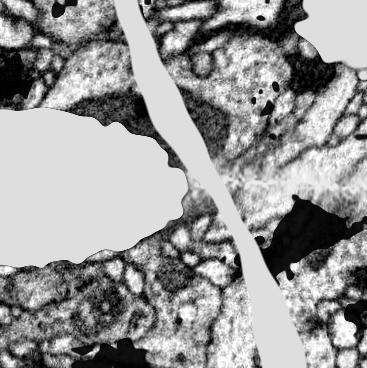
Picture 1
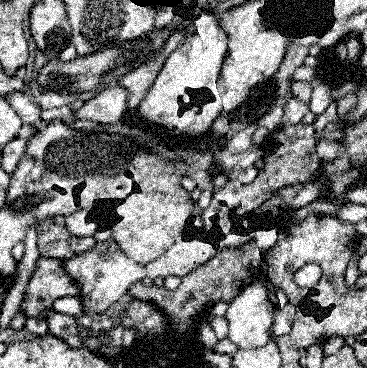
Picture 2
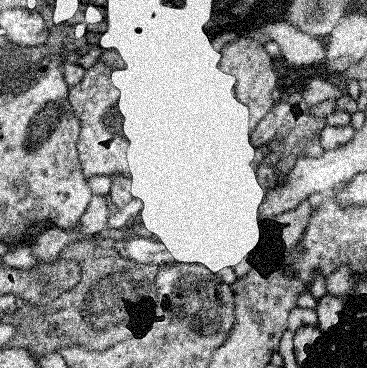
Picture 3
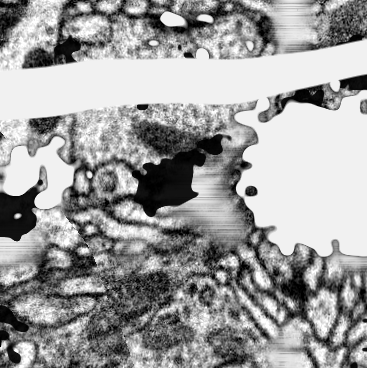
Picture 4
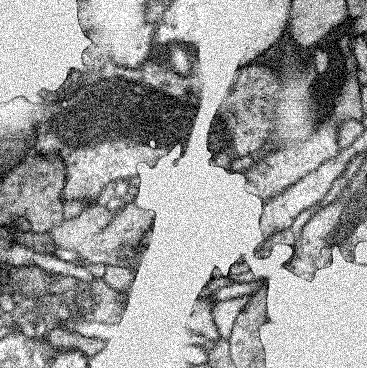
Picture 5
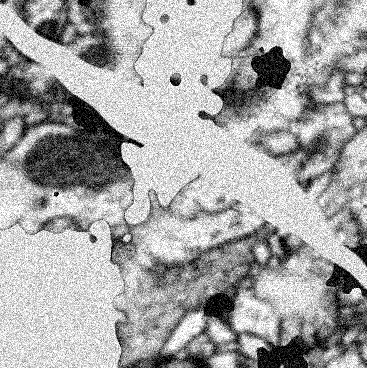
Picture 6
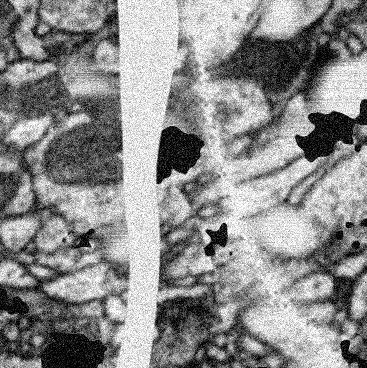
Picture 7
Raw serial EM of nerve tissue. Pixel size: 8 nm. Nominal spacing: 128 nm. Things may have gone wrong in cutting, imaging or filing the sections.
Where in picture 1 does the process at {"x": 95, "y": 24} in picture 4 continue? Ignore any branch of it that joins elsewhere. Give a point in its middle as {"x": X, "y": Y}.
{"x": 35, "y": 96}

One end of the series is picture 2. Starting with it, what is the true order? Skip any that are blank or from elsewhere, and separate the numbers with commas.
2, 6, 7, 5, 1, 3, 4

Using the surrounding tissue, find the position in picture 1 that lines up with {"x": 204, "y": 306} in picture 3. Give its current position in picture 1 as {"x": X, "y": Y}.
{"x": 198, "y": 310}

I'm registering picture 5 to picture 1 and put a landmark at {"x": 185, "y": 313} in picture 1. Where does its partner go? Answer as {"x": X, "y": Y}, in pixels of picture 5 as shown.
{"x": 218, "y": 317}

